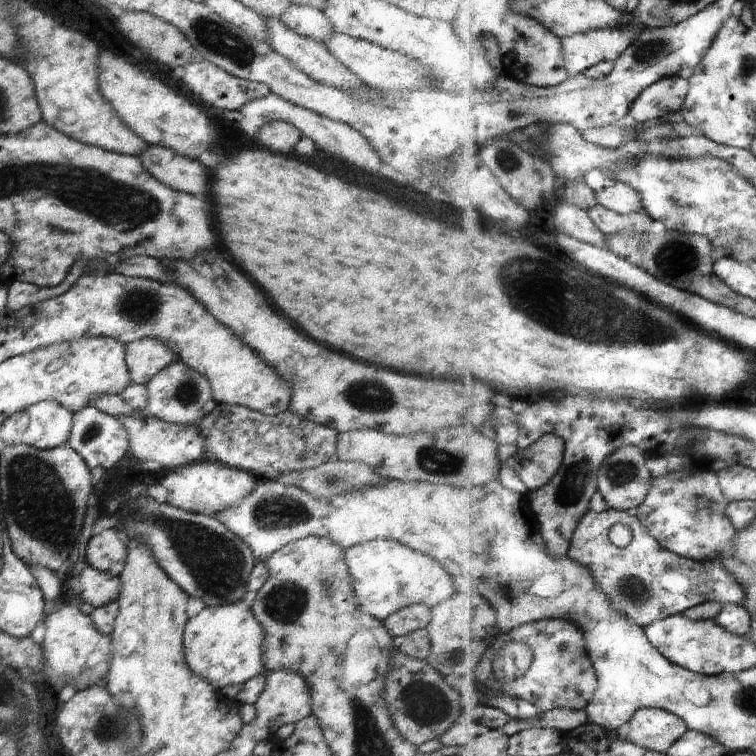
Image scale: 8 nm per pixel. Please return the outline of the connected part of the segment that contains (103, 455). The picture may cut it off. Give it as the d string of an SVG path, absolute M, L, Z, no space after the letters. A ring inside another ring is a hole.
M88 405L86 408L73 413L73 425L67 443L84 459L90 470L96 468L96 466L100 466L105 470L112 468L120 462L129 450L129 436L126 427L119 421L117 416L106 414L94 405Z

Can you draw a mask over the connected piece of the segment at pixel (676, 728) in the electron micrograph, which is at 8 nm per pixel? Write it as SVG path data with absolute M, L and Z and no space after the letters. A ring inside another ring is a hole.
M646 707L629 722L628 740L648 750L667 753L689 730L685 718L669 710Z

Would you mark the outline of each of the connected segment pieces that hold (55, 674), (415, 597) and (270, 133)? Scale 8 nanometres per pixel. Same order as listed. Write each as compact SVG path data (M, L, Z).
M64 604L44 619L45 636L41 647L50 684L54 688L61 688L61 684L67 682L75 690L82 690L104 680L112 657L111 635L99 633L90 616L71 604Z
M378 538L360 546L351 546L344 550L344 554L350 576L354 580L353 591L360 610L380 621L394 611L414 604L424 604L431 609L454 594L452 578L434 558L414 552L401 542Z
M268 121L258 131L258 140L264 144L264 148L280 154L294 154L294 147L301 138L298 128L282 121Z

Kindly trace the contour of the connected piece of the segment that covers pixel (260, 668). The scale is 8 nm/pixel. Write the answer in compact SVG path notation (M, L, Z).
M244 600L206 607L185 624L182 645L185 665L218 692L224 686L244 684L253 676L266 672L262 662L263 650L262 627L252 614L250 604Z

